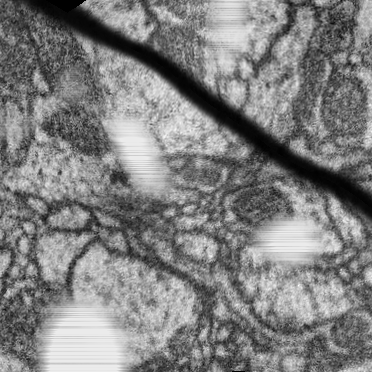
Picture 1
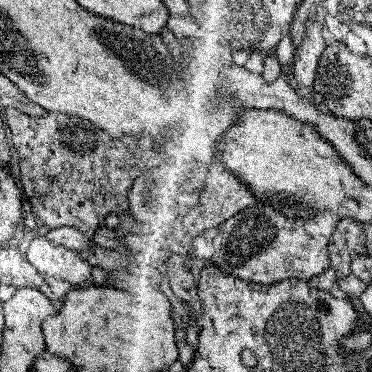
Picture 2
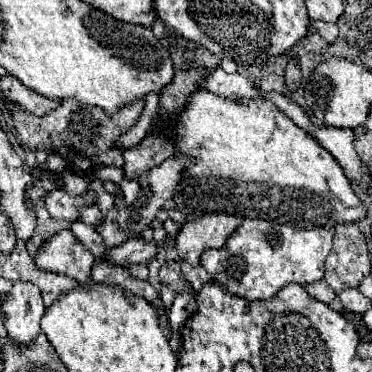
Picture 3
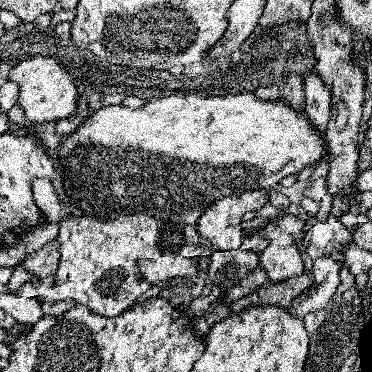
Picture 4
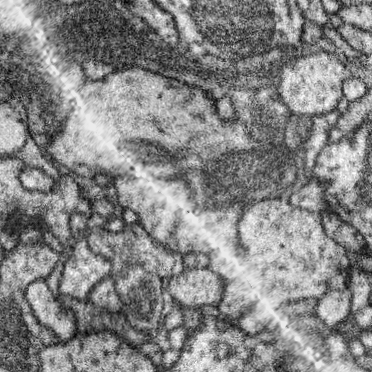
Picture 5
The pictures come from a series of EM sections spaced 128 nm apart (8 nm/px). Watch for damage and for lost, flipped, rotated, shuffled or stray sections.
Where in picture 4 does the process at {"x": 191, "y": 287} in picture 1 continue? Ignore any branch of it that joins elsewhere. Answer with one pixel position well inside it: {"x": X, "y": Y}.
{"x": 255, "y": 361}

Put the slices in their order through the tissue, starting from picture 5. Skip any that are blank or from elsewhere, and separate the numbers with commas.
5, 4, 3, 2, 1

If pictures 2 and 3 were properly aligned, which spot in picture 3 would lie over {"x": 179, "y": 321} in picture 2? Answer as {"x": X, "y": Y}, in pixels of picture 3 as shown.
{"x": 178, "y": 329}

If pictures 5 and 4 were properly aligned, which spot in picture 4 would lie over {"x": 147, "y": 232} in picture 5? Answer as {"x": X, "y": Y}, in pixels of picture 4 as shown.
{"x": 247, "y": 228}

